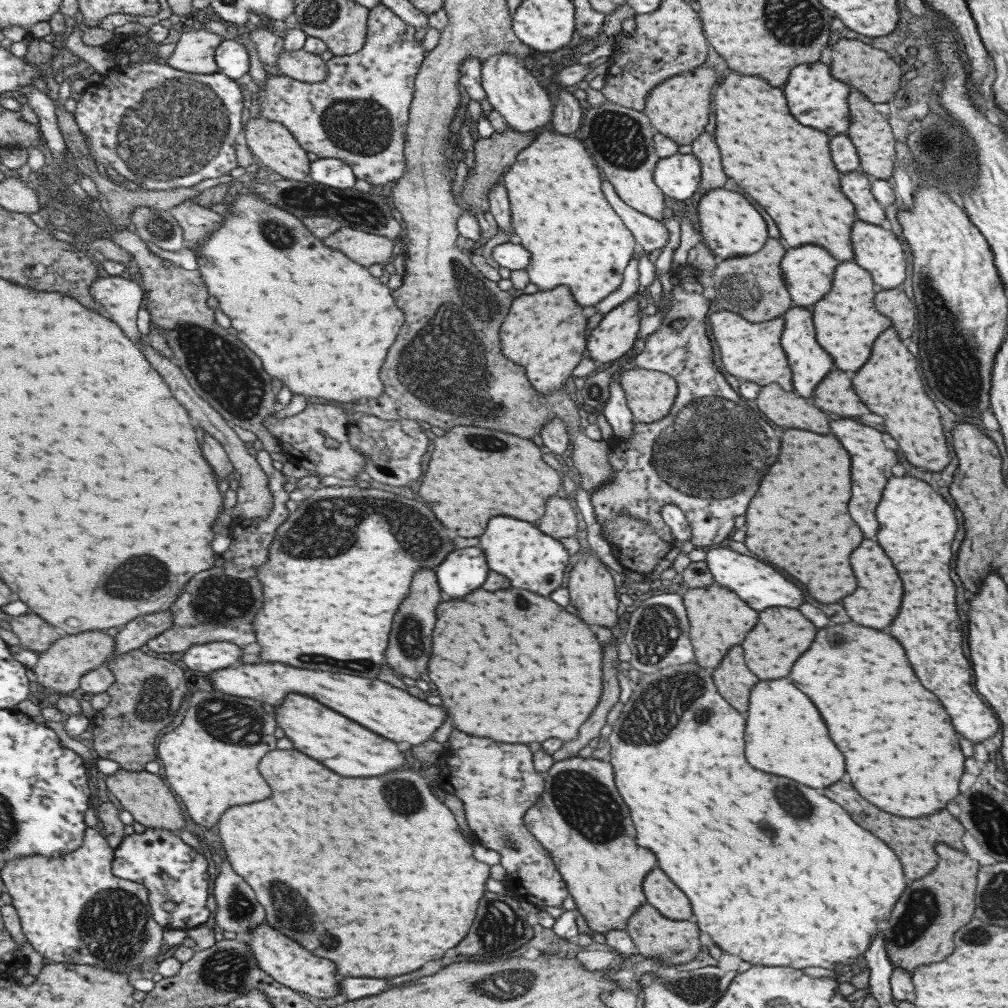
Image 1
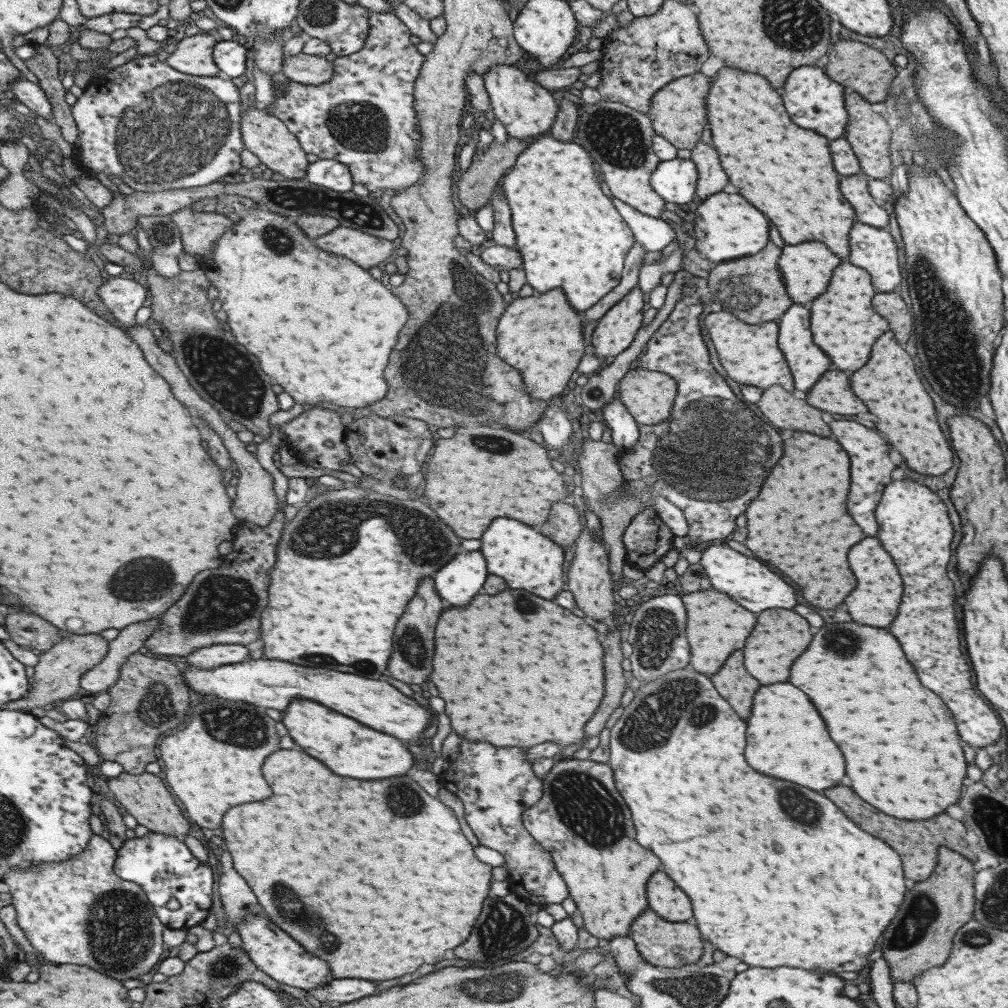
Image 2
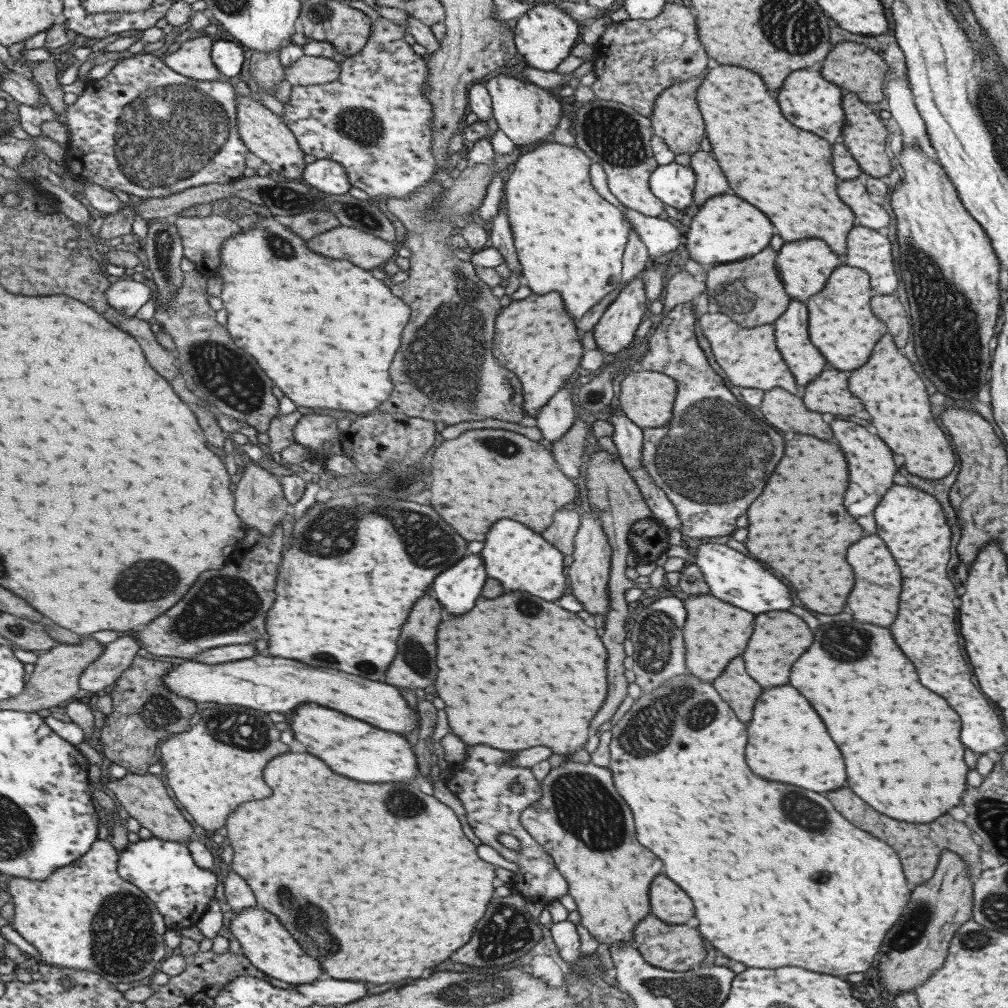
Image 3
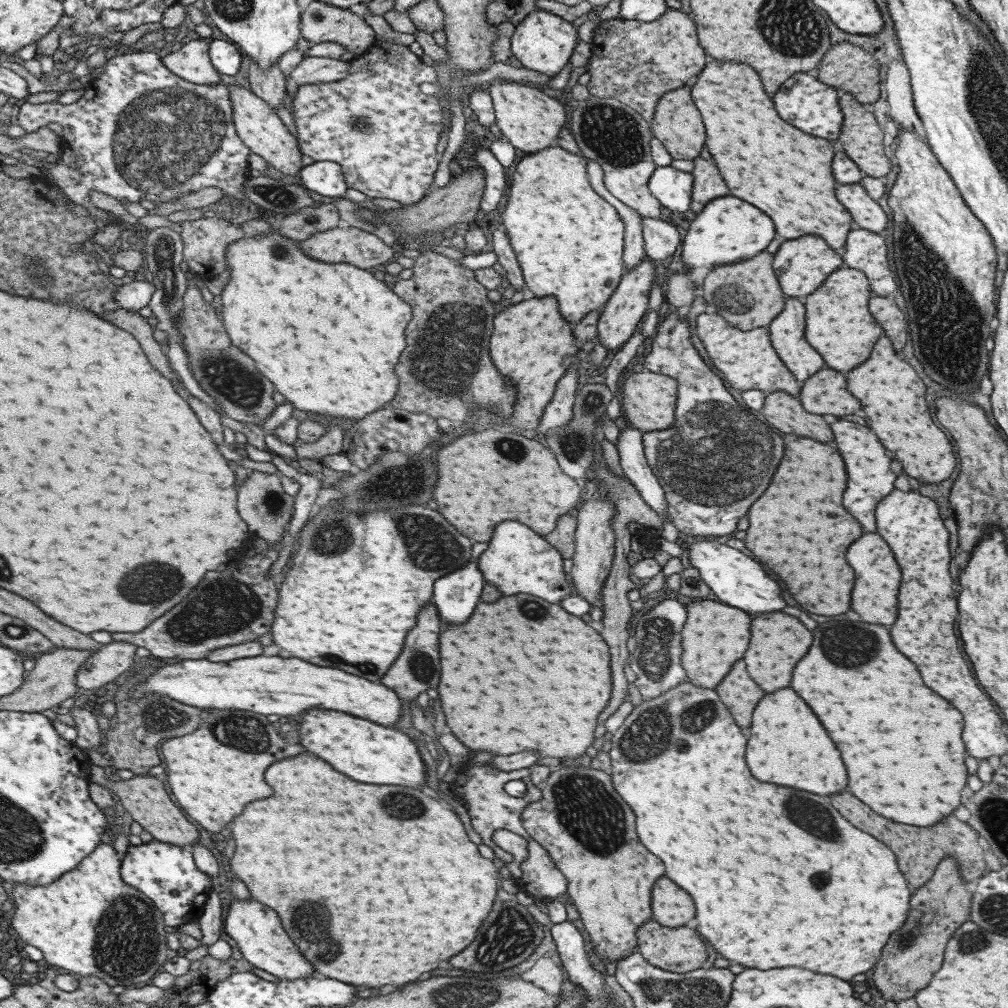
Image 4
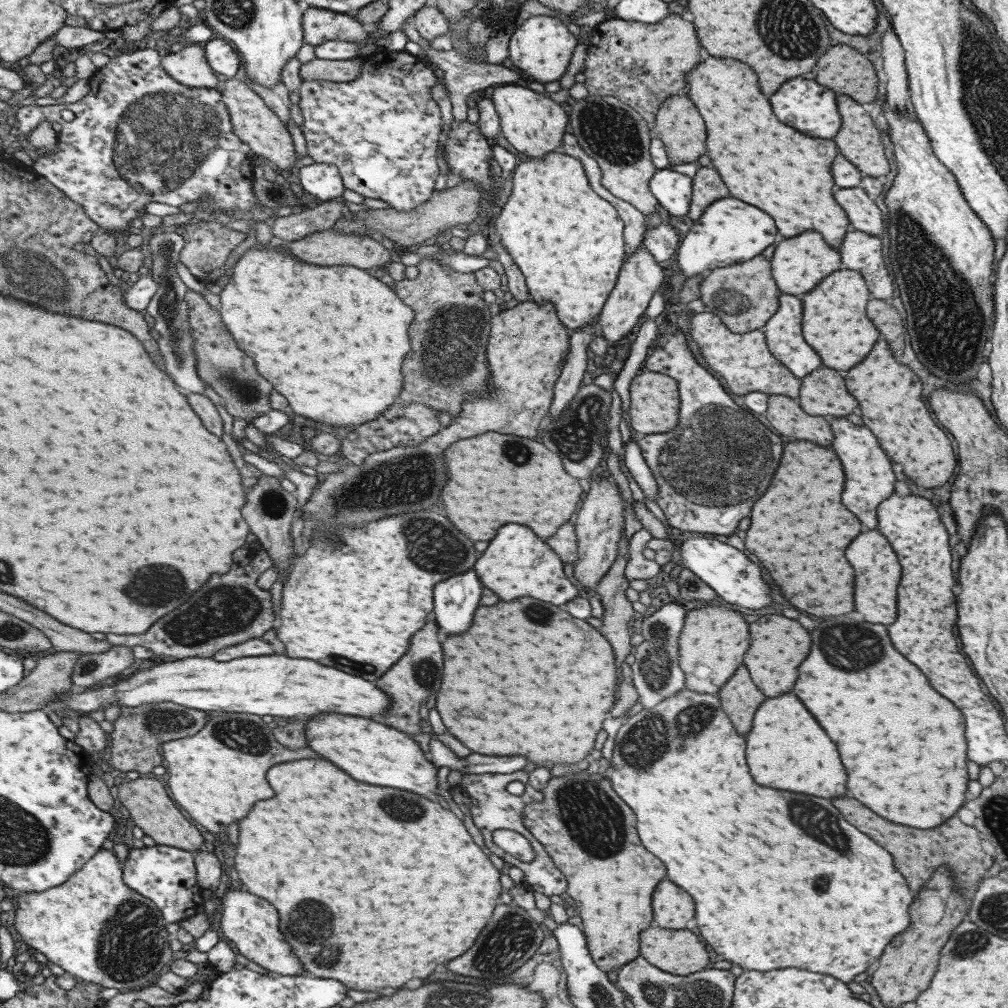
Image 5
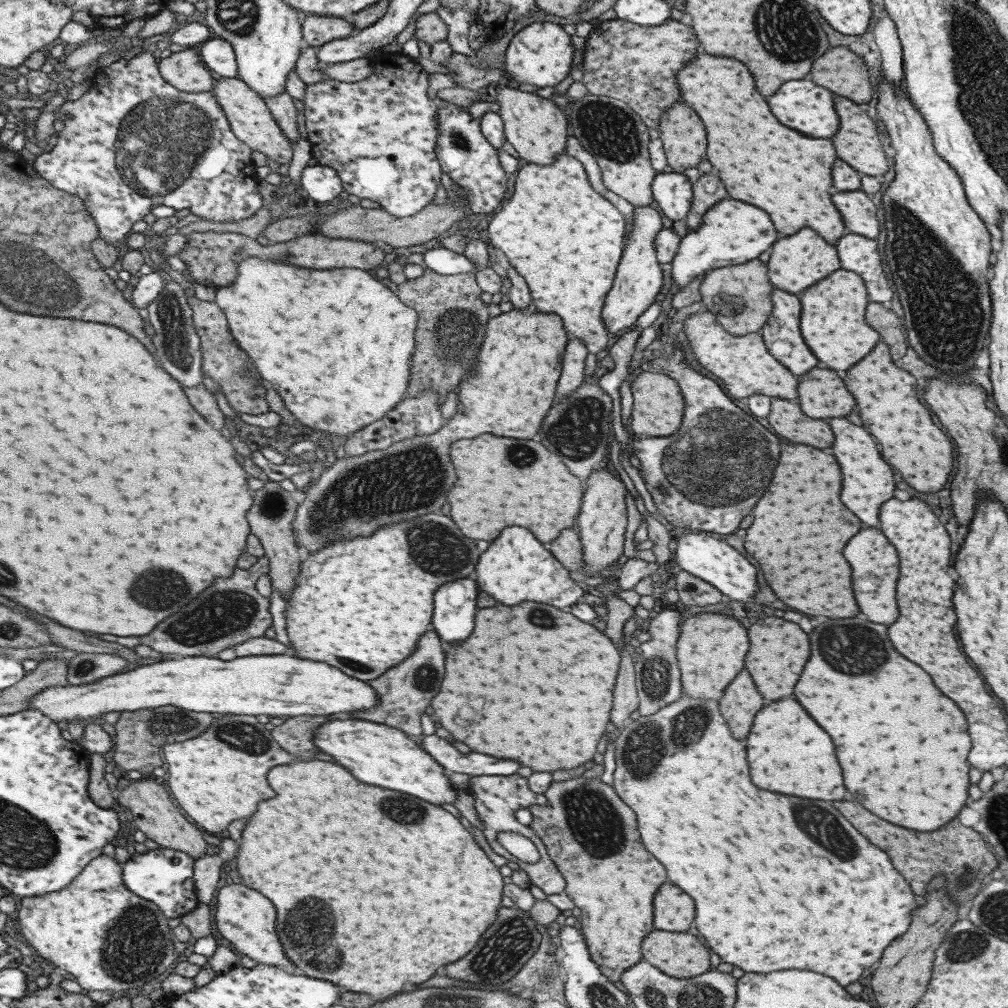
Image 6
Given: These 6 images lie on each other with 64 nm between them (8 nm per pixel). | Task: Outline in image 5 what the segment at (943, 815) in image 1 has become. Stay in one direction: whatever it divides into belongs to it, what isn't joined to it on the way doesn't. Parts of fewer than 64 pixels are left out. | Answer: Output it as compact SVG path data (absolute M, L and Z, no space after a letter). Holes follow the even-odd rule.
M833 798L831 804L843 814L843 818L851 826L859 828L859 832L863 832L865 836L871 836L871 840L875 840L881 848L885 848L891 854L895 868L903 874L905 882L915 892L931 879L935 868L943 864L949 866L954 886L959 889L959 892L965 889L971 890L971 886L984 878L986 870L994 862L994 858L982 850L981 835L977 830L972 826L961 824L957 818L949 818L931 830L915 830L915 828L903 828L899 824L891 824L875 816L871 810L863 808L853 798Z

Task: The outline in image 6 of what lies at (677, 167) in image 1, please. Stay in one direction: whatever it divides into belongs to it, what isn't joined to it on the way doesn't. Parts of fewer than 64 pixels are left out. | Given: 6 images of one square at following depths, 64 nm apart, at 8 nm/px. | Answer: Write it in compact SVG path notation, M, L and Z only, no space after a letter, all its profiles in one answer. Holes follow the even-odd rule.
M670 171L656 173L650 184L652 200L669 220L683 220L692 200L692 184L683 174Z

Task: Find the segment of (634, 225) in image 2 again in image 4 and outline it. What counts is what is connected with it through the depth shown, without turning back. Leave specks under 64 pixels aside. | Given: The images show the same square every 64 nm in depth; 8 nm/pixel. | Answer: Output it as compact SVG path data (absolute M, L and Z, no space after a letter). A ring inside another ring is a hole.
M642 217L641 238L645 255L657 264L679 246L677 228L661 219Z

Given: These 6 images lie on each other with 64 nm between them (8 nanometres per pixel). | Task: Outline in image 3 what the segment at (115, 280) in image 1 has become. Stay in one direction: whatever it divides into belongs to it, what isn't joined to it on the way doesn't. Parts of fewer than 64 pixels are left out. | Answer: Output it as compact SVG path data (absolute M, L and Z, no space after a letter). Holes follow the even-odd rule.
M138 277L111 283L103 294L111 308L125 315L125 317L133 317L147 300L153 298L152 290L141 283Z

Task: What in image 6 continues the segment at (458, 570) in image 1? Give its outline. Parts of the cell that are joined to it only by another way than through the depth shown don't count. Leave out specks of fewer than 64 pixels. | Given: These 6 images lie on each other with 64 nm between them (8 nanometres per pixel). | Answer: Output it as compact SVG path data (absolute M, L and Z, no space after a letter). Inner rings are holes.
M469 578L443 584L433 594L431 626L445 644L463 642L473 630L475 582Z

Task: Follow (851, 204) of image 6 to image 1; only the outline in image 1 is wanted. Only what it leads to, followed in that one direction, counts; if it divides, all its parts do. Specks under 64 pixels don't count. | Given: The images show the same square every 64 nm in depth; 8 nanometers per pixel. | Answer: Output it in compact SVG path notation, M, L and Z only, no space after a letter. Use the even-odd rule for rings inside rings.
M849 172L849 174L843 174L841 176L841 192L855 206L857 220L881 226L881 222L885 220L885 213L883 213L880 204L870 194L871 181L871 177L866 173Z

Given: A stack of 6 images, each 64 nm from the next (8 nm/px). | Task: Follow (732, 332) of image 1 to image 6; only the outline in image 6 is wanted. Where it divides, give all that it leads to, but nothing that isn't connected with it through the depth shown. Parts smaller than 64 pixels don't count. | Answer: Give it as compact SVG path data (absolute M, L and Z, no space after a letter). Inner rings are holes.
M707 310L686 315L683 319L683 334L691 350L693 362L699 364L703 370L711 372L723 384L727 396L733 401L749 398L753 394L783 398L783 400L791 400L797 396L795 392L797 378L789 370L785 370L777 360L771 358L759 332L733 336L725 332L712 312Z

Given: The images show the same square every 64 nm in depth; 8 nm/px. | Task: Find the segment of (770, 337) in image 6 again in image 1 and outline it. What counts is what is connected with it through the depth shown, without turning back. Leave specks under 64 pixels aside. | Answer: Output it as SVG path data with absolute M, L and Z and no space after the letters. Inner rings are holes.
M791 308L787 310L785 314L782 314L783 318L783 331L781 331L781 337L779 337L779 344L787 356L787 362L789 362L789 368L791 368L791 374L793 374L793 390L803 396L803 398L809 398L813 388L821 382L821 378L829 372L831 368L831 358L827 356L827 352L823 352L815 338L813 338L813 324L811 324L811 312L809 310L803 310L803 308Z

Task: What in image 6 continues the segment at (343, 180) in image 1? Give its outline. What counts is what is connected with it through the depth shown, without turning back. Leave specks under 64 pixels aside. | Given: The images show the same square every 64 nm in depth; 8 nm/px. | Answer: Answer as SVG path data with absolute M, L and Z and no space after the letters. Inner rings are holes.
M315 164L305 166L300 174L300 187L313 206L338 201L342 184L333 168Z

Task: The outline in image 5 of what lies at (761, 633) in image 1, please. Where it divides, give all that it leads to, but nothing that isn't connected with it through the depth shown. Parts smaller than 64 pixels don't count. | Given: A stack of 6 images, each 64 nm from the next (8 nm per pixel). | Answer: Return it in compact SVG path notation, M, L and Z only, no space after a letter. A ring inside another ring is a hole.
M769 614L749 624L749 636L751 636L751 644L743 656L743 664L747 666L753 684L767 698L775 698L779 694L789 692L797 678L797 666L803 662L803 658L809 652L807 632L799 624L795 624L795 620Z

